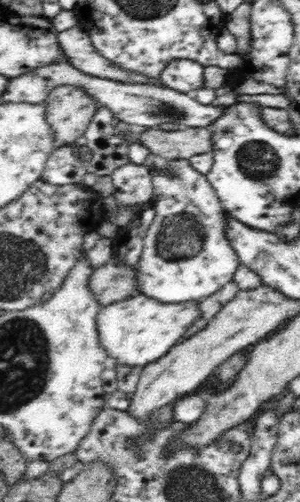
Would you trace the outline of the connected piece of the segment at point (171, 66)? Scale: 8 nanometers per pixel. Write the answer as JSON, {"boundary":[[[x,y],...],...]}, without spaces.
{"boundary":[[[175,60],[164,67],[158,80],[182,93],[194,94],[204,85],[204,66],[191,60]]]}

